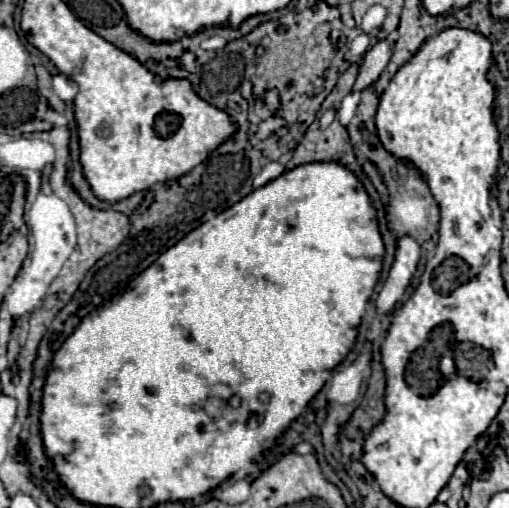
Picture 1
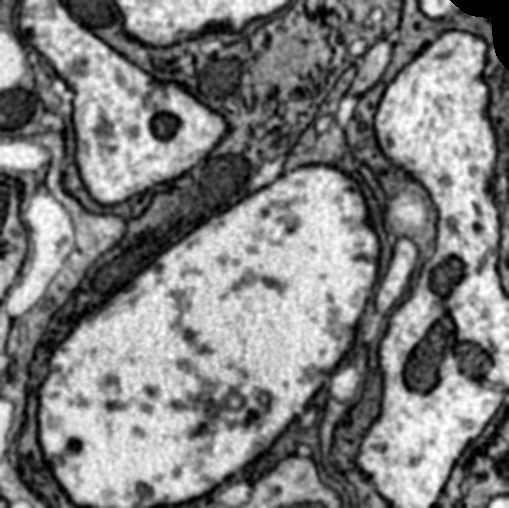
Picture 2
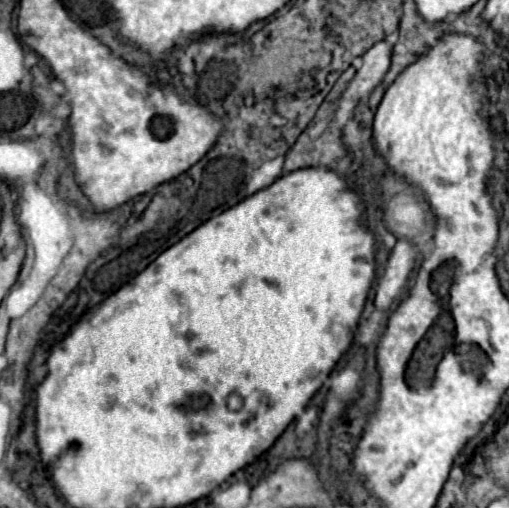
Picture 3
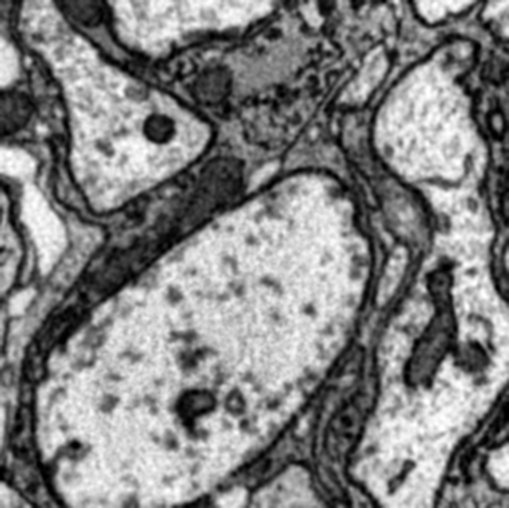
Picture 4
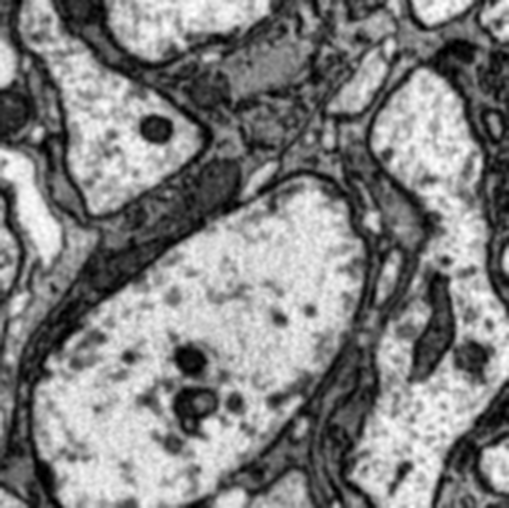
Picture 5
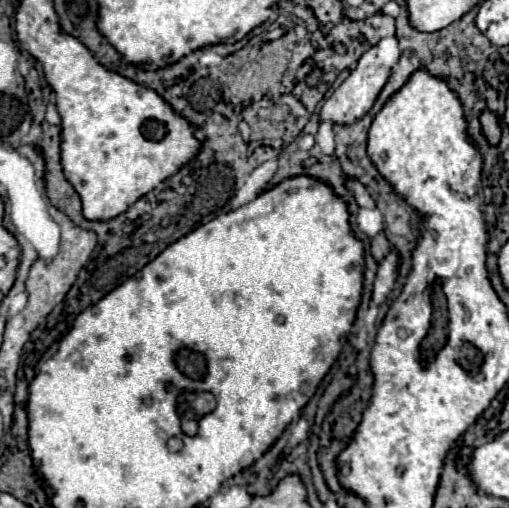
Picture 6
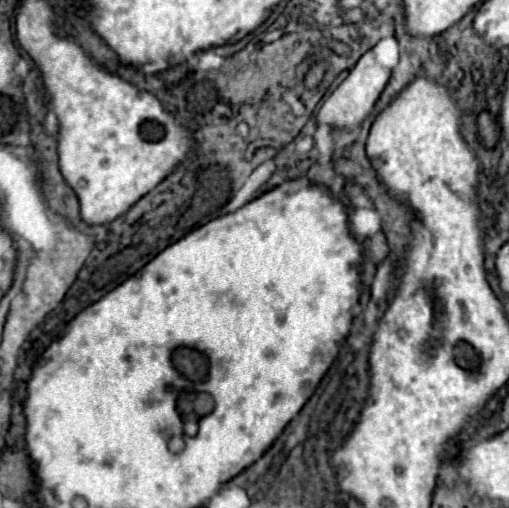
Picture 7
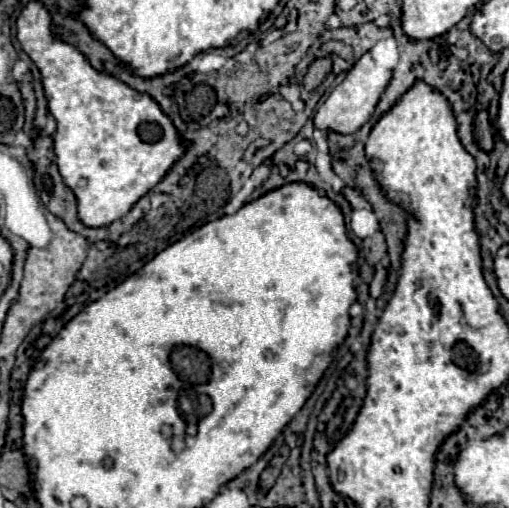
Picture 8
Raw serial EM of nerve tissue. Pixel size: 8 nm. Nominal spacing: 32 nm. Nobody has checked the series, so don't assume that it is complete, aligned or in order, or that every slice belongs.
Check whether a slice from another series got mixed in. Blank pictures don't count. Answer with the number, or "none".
none

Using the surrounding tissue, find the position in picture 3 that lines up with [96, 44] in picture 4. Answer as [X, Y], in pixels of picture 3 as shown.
[96, 44]

